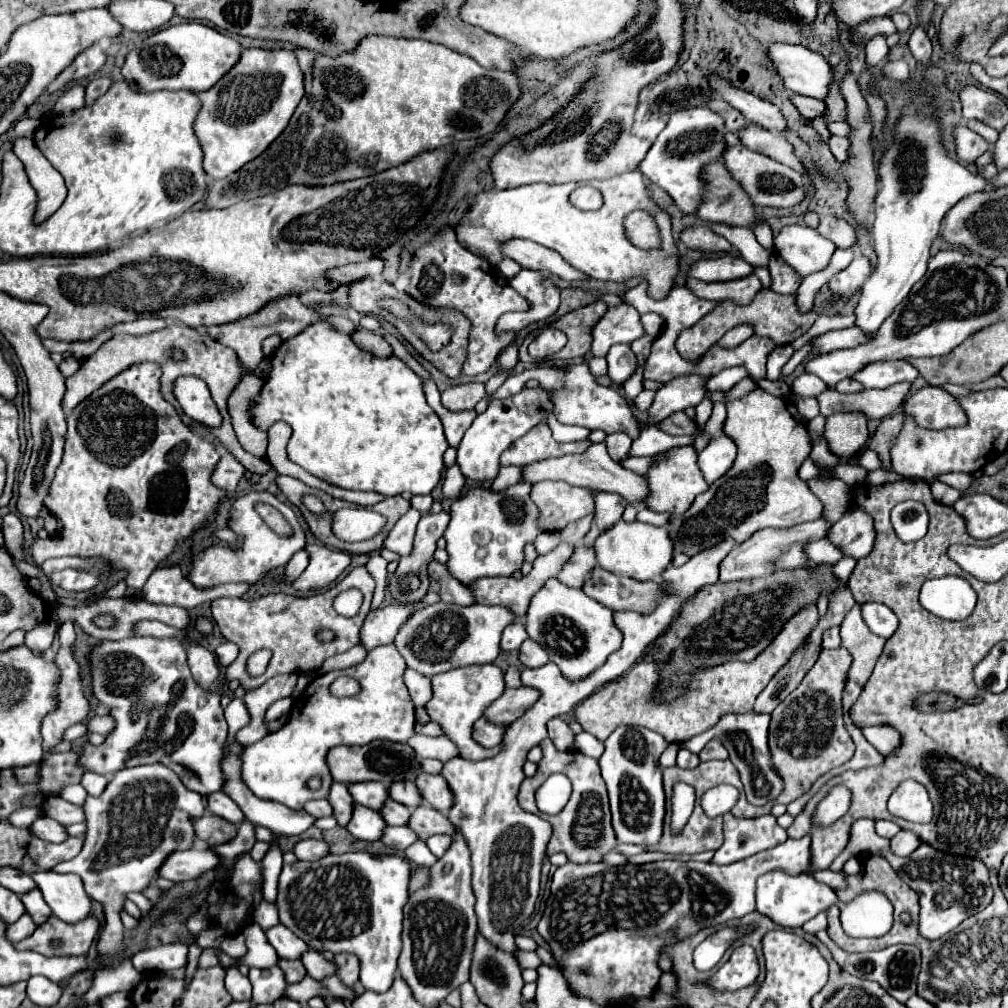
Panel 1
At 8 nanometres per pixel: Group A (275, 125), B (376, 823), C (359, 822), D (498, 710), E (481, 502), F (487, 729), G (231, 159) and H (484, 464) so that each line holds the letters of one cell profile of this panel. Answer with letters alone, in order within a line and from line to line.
A G
B C
D
E
F
H

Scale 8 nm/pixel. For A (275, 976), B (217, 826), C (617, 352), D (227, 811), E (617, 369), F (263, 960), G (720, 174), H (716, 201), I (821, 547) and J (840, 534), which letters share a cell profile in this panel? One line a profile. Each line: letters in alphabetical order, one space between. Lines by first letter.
A
B
C E
D
F
G H
I
J

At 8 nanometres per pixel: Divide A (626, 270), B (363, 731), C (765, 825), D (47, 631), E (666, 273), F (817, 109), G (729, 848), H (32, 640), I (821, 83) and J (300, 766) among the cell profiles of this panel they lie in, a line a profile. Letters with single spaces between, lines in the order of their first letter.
A E
B J
C G
D H
F
I

